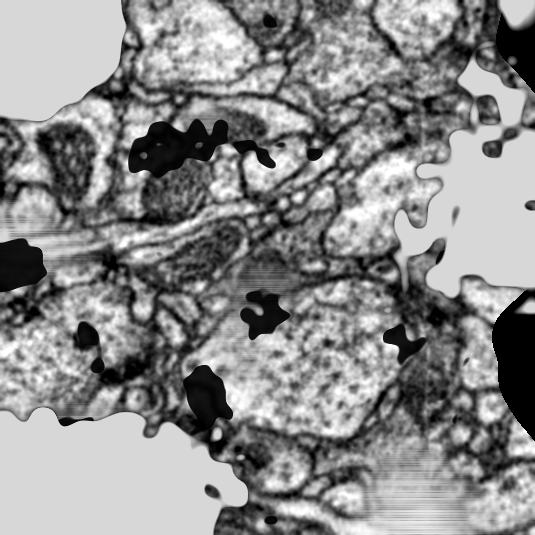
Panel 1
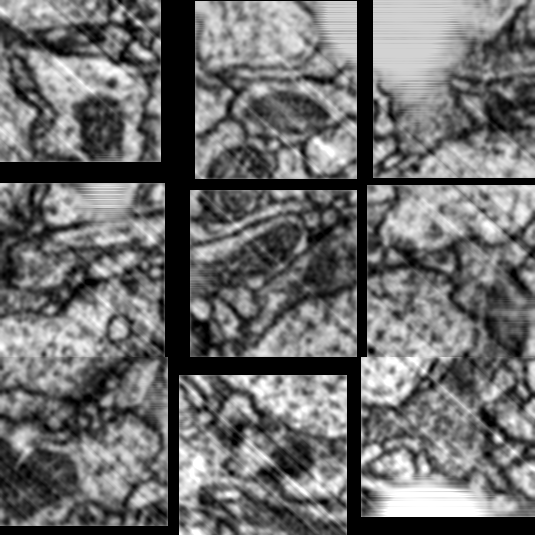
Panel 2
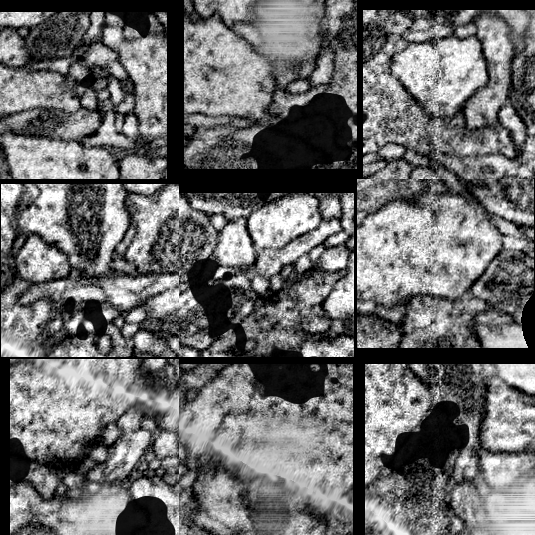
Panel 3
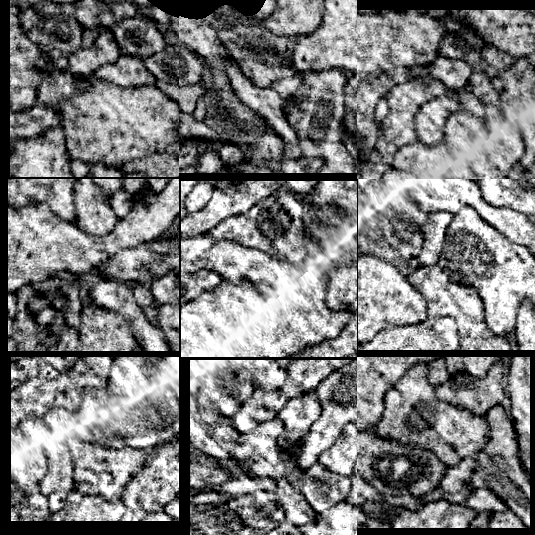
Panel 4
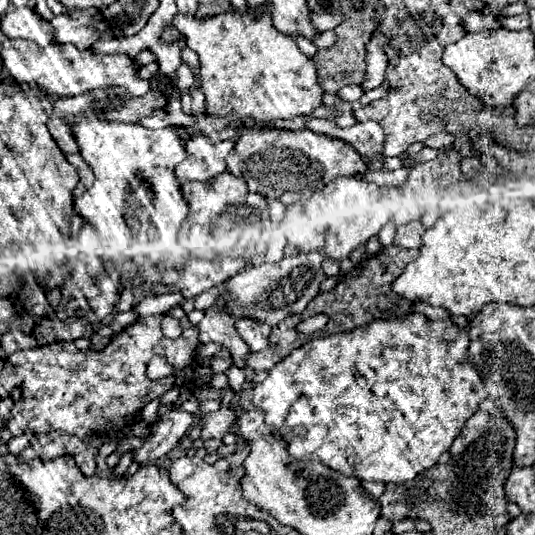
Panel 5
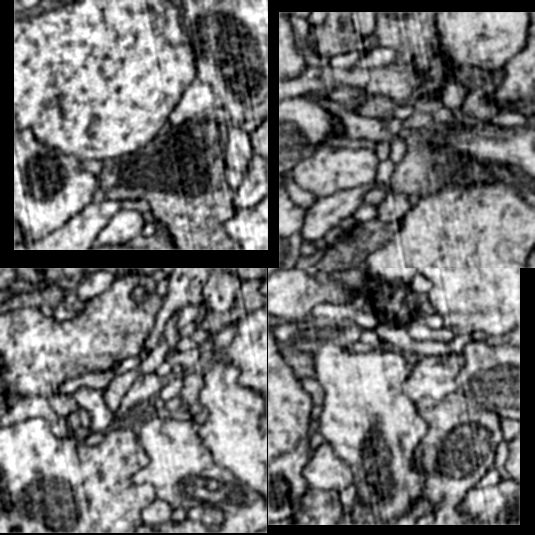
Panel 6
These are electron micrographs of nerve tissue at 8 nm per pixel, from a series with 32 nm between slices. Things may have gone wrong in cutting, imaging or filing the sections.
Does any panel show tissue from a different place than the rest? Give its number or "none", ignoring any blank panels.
4

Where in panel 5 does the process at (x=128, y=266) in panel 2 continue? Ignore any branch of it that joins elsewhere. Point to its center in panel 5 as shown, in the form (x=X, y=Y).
(x=155, y=305)

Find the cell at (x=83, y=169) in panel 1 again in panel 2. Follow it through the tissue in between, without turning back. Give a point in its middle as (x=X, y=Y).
(x=99, y=105)

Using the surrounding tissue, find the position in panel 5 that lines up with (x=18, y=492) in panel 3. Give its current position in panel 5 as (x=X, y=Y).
(x=59, y=471)

